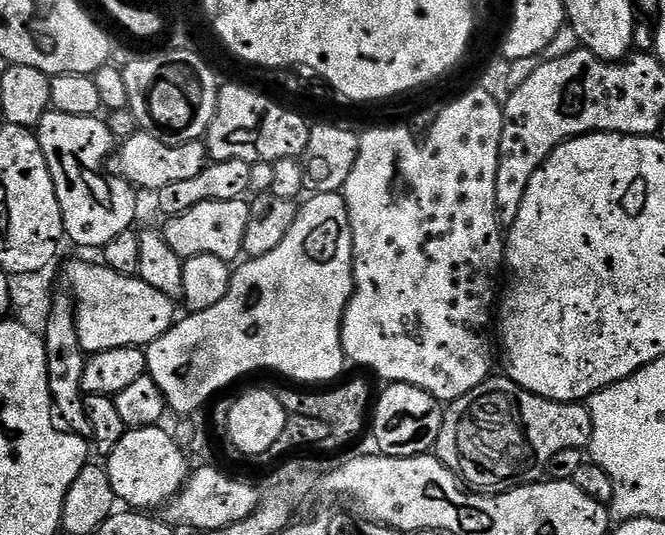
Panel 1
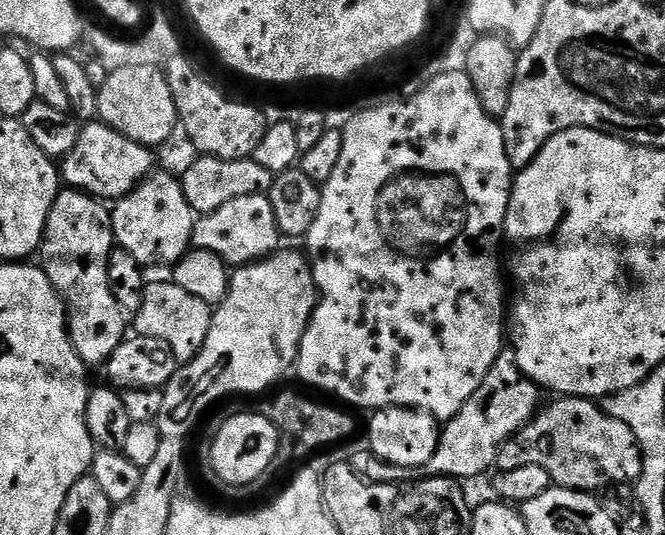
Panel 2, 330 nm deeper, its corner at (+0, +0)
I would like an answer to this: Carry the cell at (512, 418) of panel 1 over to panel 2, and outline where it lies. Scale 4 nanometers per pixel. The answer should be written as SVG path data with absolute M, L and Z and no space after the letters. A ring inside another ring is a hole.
M560 396L553 400L556 401L545 403L526 426L500 447L495 463L499 471L518 470L518 466L542 466L555 487L589 494L613 486L628 486L640 477L642 454L634 430L630 430L626 422L618 422L618 418L606 414L592 398Z

